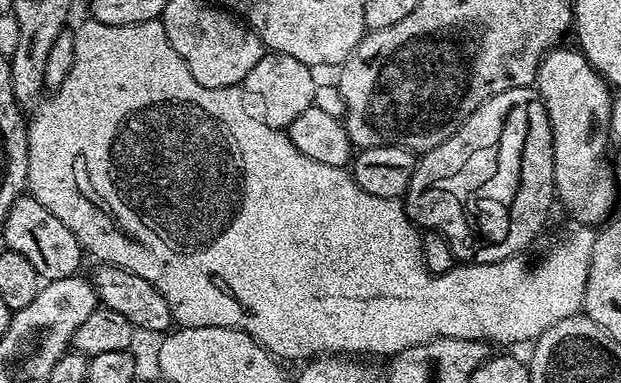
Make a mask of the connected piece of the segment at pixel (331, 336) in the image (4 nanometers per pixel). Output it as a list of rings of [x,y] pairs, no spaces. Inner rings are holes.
[[[91,18],[85,20],[85,24],[82,25],[80,29],[76,28],[74,32],[76,39],[74,42],[74,64],[69,72],[69,76],[62,82],[59,89],[53,91],[51,94],[45,95],[43,99],[41,99],[40,103],[36,105],[34,111],[31,113],[31,116],[33,115],[32,120],[30,116],[30,119],[27,121],[28,183],[26,188],[35,200],[42,202],[42,206],[46,206],[46,210],[50,210],[50,214],[54,214],[54,218],[58,218],[58,222],[62,222],[62,226],[66,226],[66,230],[70,230],[70,234],[74,234],[74,238],[78,238],[81,249],[83,249],[87,255],[89,252],[90,255],[97,256],[97,261],[113,264],[122,270],[130,270],[130,274],[138,274],[138,278],[146,278],[146,282],[150,282],[150,286],[154,286],[154,290],[158,290],[158,294],[162,294],[162,298],[166,298],[166,306],[170,306],[173,321],[175,321],[179,327],[222,326],[223,328],[242,330],[246,334],[250,334],[250,338],[257,340],[267,352],[272,353],[273,356],[279,358],[281,361],[289,362],[288,360],[300,360],[299,362],[304,362],[309,358],[319,358],[325,354],[364,354],[360,352],[369,352],[372,356],[391,358],[395,356],[397,352],[406,350],[410,346],[418,346],[431,340],[437,340],[439,336],[442,338],[483,340],[485,342],[491,342],[493,345],[495,345],[494,343],[526,343],[525,345],[527,345],[529,342],[535,342],[546,330],[550,330],[550,326],[554,326],[554,322],[562,322],[562,318],[575,316],[583,309],[584,295],[586,294],[586,278],[590,270],[592,247],[596,241],[595,231],[580,230],[580,233],[578,233],[573,240],[564,240],[561,244],[554,245],[537,264],[528,265],[527,262],[524,261],[525,257],[519,255],[511,256],[505,260],[499,260],[496,264],[465,264],[460,262],[452,267],[449,272],[430,272],[424,264],[422,250],[420,249],[421,229],[412,223],[411,218],[406,214],[403,203],[401,203],[399,199],[378,198],[378,194],[366,194],[366,190],[362,190],[362,186],[358,186],[358,182],[353,178],[351,171],[349,171],[347,167],[326,166],[326,162],[314,162],[314,158],[306,158],[306,154],[302,154],[302,150],[298,150],[298,146],[294,146],[294,142],[290,142],[287,131],[271,129],[270,126],[264,126],[257,122],[256,119],[251,119],[249,115],[242,110],[240,93],[236,88],[207,88],[199,84],[194,78],[194,74],[190,74],[188,63],[180,57],[178,50],[174,50],[174,46],[170,46],[170,42],[166,38],[164,25],[161,24],[159,20],[142,22],[141,24],[131,24],[130,26],[106,26],[102,22]]]

